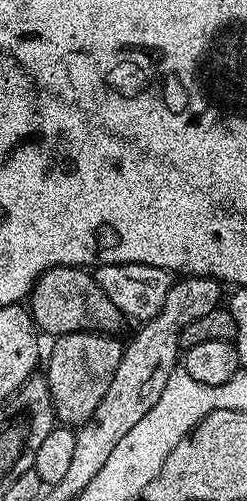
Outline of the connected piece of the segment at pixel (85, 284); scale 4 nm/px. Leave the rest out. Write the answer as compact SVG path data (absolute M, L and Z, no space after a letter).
M57 265L49 269L33 285L33 291L27 298L27 308L33 315L33 324L42 334L50 333L50 338L67 335L71 332L93 332L103 334L120 334L121 324L126 324L127 318L103 295L103 287L99 287L96 276L88 268L75 265Z

